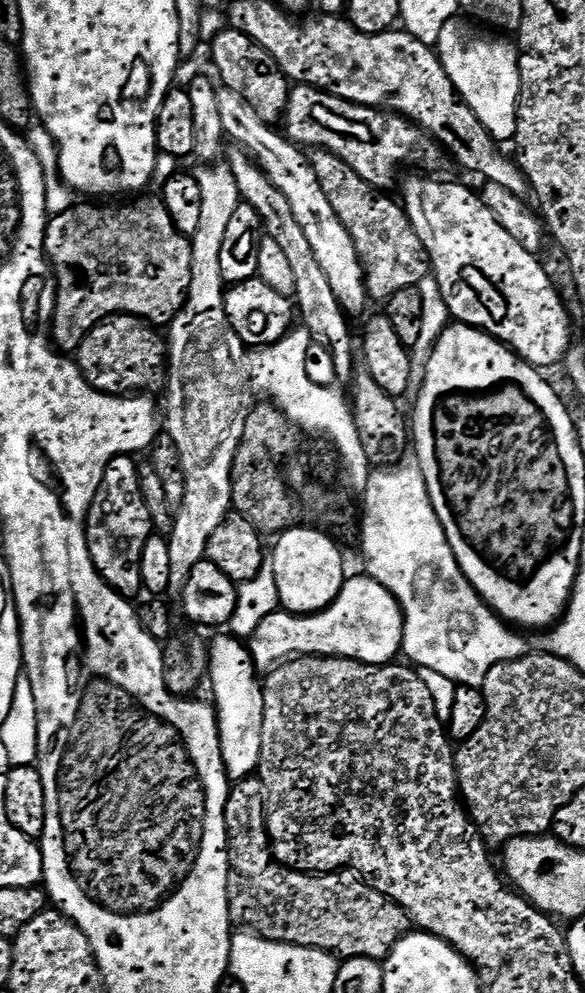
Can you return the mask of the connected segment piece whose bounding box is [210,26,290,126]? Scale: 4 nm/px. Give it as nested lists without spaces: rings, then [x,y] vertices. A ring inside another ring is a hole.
[[[231,26],[225,27],[224,31],[218,33],[210,43],[210,49],[212,49],[212,60],[220,71],[219,83],[234,90],[236,94],[242,94],[242,98],[246,98],[246,102],[254,106],[262,122],[273,126],[279,125],[283,121],[284,111],[288,109],[290,81],[280,71],[274,58],[270,58],[270,54],[266,54],[266,50],[262,50],[262,46],[254,42],[254,38],[246,38],[246,34],[234,30]]]

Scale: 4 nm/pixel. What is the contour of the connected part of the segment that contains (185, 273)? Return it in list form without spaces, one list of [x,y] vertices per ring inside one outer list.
[[[148,195],[117,203],[120,204],[117,208],[95,208],[92,202],[76,202],[64,213],[49,219],[44,253],[56,277],[56,309],[50,325],[50,340],[61,353],[75,354],[86,334],[111,316],[138,316],[153,326],[168,326],[187,302],[191,239],[176,229],[163,199],[156,197],[155,200]]]

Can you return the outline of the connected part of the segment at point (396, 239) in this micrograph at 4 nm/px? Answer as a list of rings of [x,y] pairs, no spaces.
[[[317,148],[311,153],[312,169],[318,174],[322,194],[334,206],[334,214],[352,235],[352,241],[360,255],[364,267],[364,278],[369,297],[373,301],[387,302],[398,290],[419,286],[430,274],[428,252],[422,246],[408,213],[399,203],[391,200],[391,195],[374,189],[367,184],[342,158],[325,148]]]

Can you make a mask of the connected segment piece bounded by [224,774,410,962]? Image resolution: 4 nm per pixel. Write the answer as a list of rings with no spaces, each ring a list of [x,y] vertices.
[[[253,774],[247,776],[245,780],[235,781],[231,785],[228,793],[228,801],[226,802],[226,828],[228,830],[228,905],[230,906],[230,918],[233,925],[237,929],[254,932],[256,935],[273,940],[274,942],[282,942],[283,944],[293,944],[294,946],[302,946],[303,948],[313,948],[314,950],[322,950],[330,952],[337,958],[351,958],[354,956],[365,956],[368,960],[377,962],[384,961],[390,954],[390,950],[394,950],[394,946],[403,936],[407,936],[410,931],[410,921],[407,912],[402,906],[398,906],[390,898],[386,898],[378,890],[374,890],[368,885],[368,881],[358,872],[351,870],[341,870],[338,872],[325,872],[323,874],[313,874],[311,872],[295,872],[292,868],[286,868],[283,864],[278,863],[272,856],[272,841],[268,839],[268,806],[264,798],[264,784],[259,775]]]

